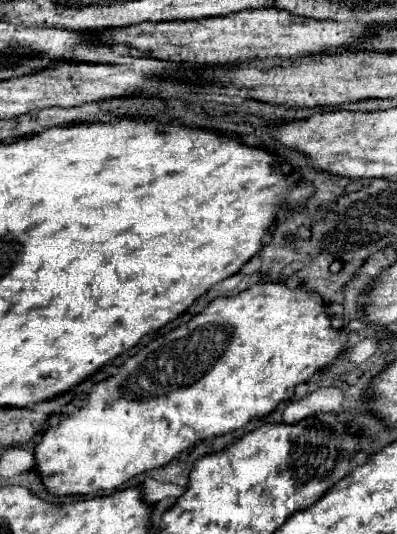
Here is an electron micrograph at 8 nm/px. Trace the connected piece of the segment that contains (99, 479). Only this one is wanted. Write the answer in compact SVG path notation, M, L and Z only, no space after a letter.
M254 284L248 290L240 292L238 296L232 296L232 298L214 298L188 324L182 324L182 326L170 330L168 334L150 340L140 352L130 356L118 368L118 374L98 382L94 386L94 390L86 396L82 408L78 408L72 414L60 414L62 418L56 424L56 428L50 426L42 434L40 444L34 448L34 458L36 458L34 470L40 474L46 490L50 494L54 494L54 496L88 496L88 494L94 494L98 490L116 490L124 482L134 478L136 474L142 474L142 472L166 466L170 460L174 460L184 450L192 448L196 442L200 442L204 438L212 438L212 436L222 436L226 432L234 432L234 430L242 428L246 422L250 422L254 418L268 416L272 410L276 410L280 404L288 402L294 396L294 388L298 384L304 384L314 372L322 370L336 356L340 356L344 352L344 348L346 348L346 340L348 340L348 336L344 332L330 328L330 316L326 312L326 304L320 300L320 296L314 294L314 292L306 292L302 288L290 290L284 284Z

